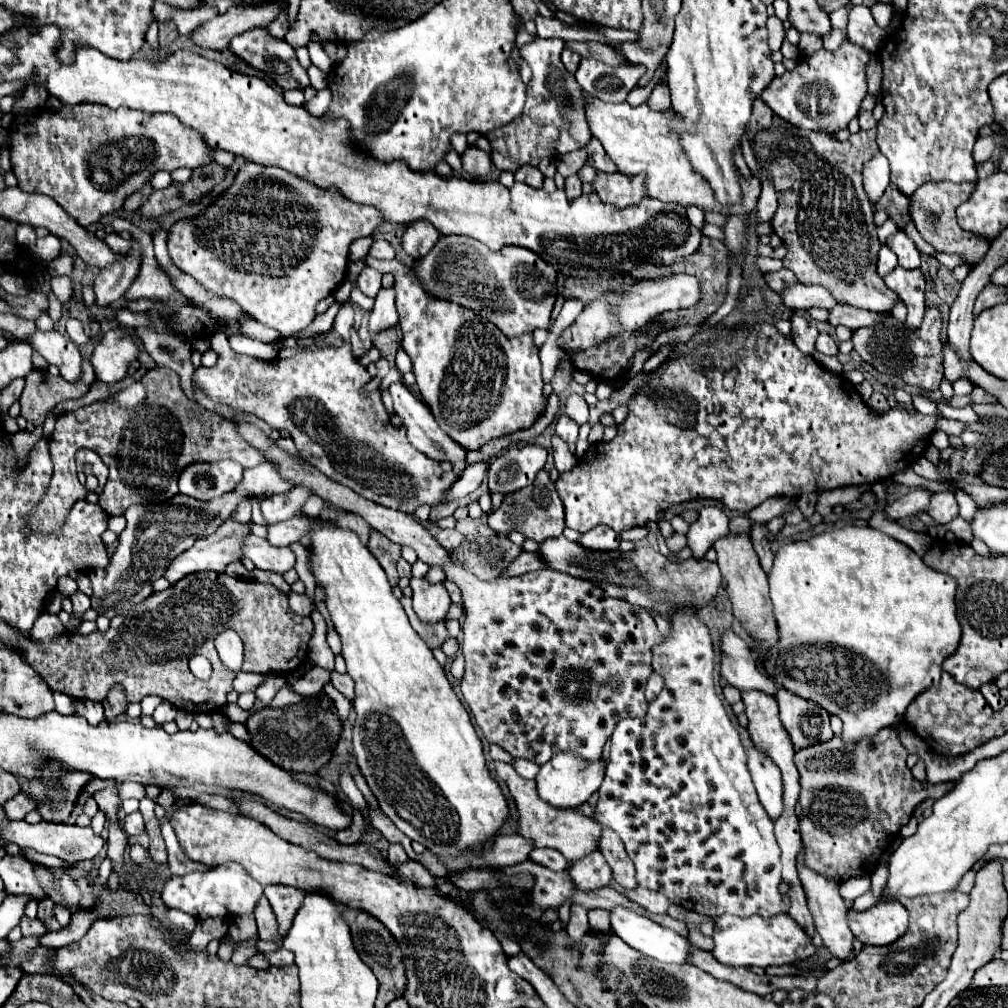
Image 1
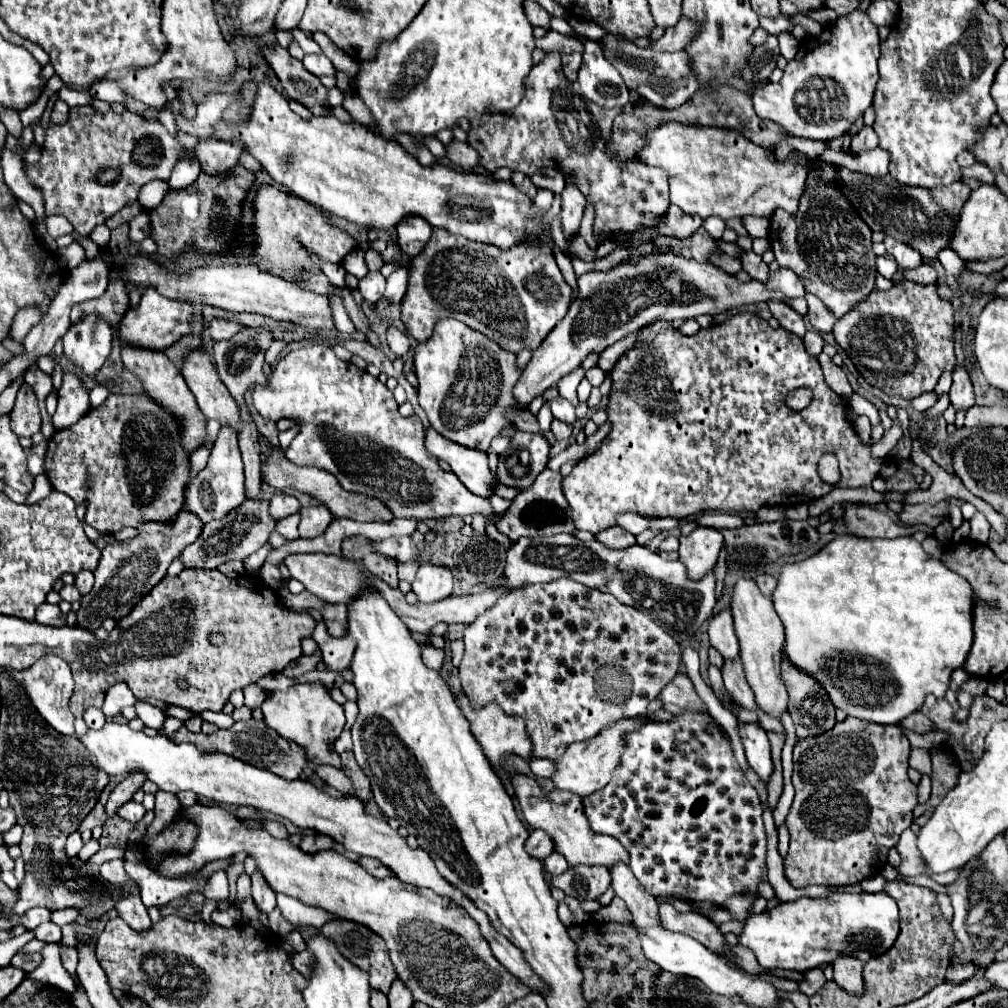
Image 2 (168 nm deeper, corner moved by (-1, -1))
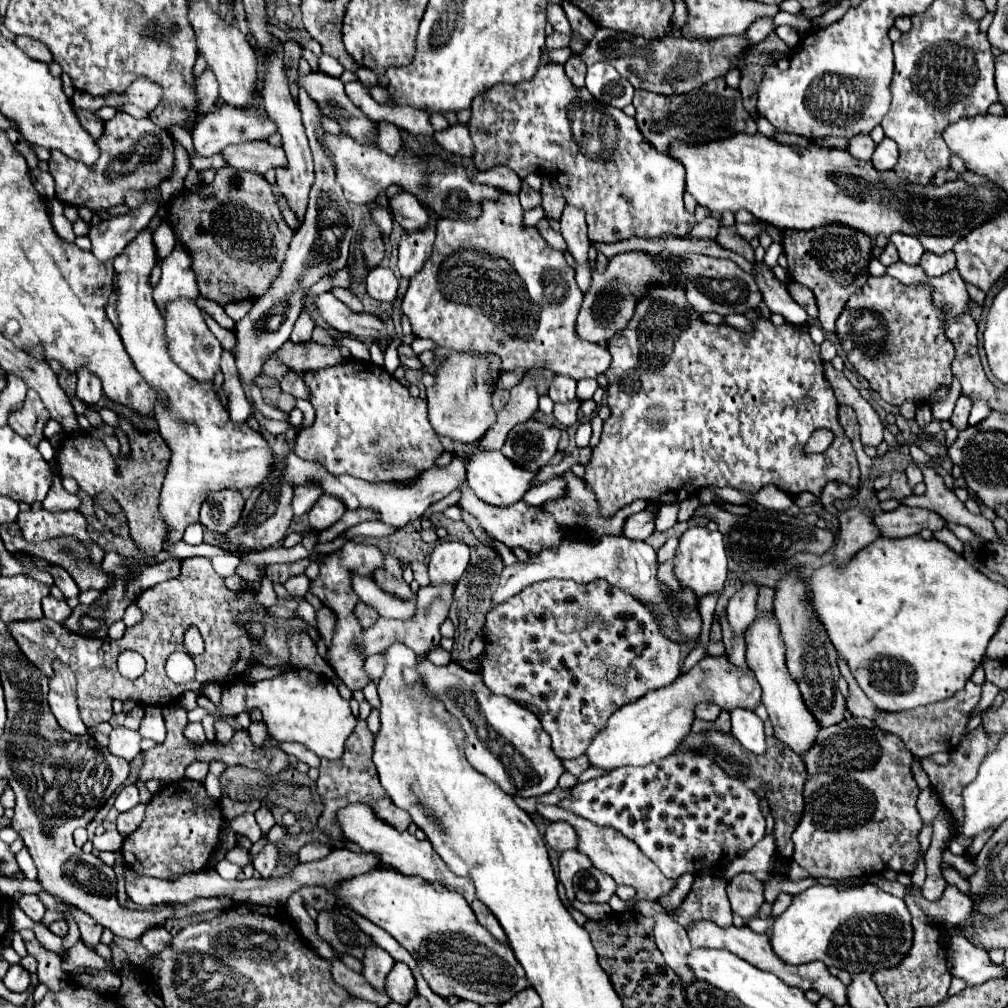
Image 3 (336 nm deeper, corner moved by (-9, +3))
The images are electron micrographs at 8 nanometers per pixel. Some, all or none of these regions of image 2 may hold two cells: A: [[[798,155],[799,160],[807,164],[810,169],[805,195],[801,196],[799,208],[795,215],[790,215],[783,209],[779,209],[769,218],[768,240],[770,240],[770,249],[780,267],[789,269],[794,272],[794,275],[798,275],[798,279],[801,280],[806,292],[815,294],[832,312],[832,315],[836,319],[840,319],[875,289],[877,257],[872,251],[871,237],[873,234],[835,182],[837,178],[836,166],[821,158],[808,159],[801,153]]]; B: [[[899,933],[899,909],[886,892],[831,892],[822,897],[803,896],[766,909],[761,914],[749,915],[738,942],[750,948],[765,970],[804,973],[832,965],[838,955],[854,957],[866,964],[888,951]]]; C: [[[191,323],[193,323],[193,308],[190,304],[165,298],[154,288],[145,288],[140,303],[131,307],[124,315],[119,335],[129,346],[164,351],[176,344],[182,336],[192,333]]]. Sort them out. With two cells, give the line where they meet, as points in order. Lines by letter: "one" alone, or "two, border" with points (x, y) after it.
A: one
B: one
C: one

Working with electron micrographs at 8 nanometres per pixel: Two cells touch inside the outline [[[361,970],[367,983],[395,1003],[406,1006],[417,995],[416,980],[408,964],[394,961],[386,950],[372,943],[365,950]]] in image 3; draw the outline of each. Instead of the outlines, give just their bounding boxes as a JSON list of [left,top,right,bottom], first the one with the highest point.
[[361,942,394,995],[386,961,417,1006]]

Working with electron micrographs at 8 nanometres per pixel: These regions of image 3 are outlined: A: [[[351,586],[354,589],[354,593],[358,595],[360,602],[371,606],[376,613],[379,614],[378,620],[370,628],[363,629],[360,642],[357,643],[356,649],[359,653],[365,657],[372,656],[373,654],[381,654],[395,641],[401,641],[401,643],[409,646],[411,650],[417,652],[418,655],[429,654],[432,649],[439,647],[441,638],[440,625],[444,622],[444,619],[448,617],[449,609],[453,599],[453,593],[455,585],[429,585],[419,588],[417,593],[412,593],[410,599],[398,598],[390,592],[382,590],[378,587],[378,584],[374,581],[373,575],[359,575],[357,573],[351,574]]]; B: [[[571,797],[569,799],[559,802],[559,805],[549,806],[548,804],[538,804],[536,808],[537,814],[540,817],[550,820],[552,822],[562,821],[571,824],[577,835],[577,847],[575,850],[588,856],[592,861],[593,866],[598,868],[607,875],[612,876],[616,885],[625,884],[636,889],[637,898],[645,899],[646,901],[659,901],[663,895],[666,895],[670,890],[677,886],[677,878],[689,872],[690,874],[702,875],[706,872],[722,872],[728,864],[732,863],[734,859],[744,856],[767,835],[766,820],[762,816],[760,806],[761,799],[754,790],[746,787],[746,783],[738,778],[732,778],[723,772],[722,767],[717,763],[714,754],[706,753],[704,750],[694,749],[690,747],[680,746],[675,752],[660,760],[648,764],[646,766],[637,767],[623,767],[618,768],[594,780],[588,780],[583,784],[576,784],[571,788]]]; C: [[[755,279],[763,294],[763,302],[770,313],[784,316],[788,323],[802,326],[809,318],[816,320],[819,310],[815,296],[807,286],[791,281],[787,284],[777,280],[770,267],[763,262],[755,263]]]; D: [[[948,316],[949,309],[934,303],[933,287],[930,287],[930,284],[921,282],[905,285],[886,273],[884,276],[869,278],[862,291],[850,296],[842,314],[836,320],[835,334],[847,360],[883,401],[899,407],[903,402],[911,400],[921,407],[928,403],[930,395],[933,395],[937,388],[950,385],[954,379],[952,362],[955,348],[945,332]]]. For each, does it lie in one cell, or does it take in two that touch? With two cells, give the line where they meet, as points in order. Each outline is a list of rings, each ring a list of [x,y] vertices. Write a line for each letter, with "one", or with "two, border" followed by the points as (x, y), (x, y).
A: two, border (416, 593), (416, 609), (413, 616), (409, 619), (379, 617)
B: two, border (559, 805), (573, 810), (593, 823), (618, 829), (664, 875), (676, 880)
C: two, border (786, 284), (786, 289), (791, 297), (809, 316)
D: one

